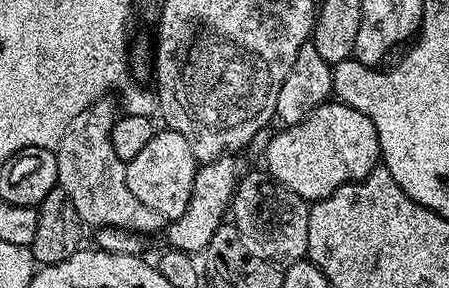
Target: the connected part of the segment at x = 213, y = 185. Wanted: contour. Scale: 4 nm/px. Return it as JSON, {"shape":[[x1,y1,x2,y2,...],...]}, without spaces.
{"shape":[[224,155,218,157,216,161,200,164,196,168,193,195,189,199,189,207,185,207,185,215,174,218,165,229,166,244,170,248,180,249,192,255,202,254,206,249,209,239,213,239,213,231,217,231,217,227,224,224,231,196,234,195,235,186,241,176,241,169,235,166,235,159,234,156]]}

